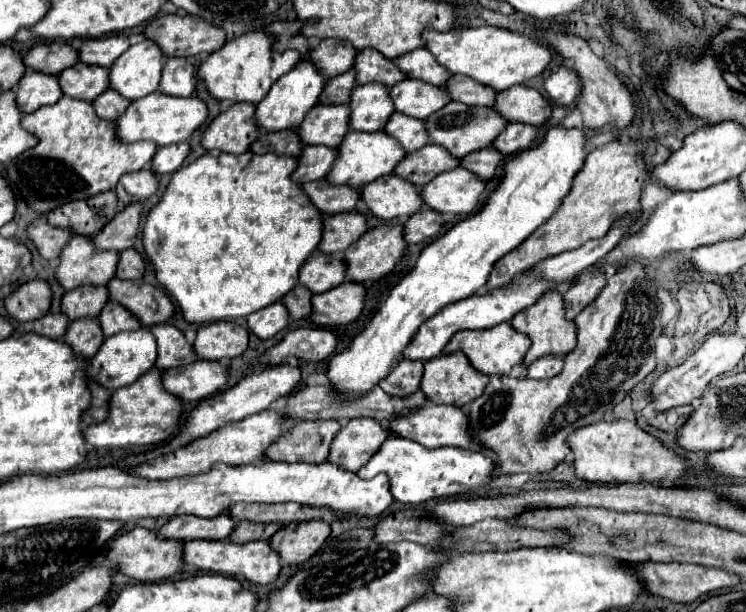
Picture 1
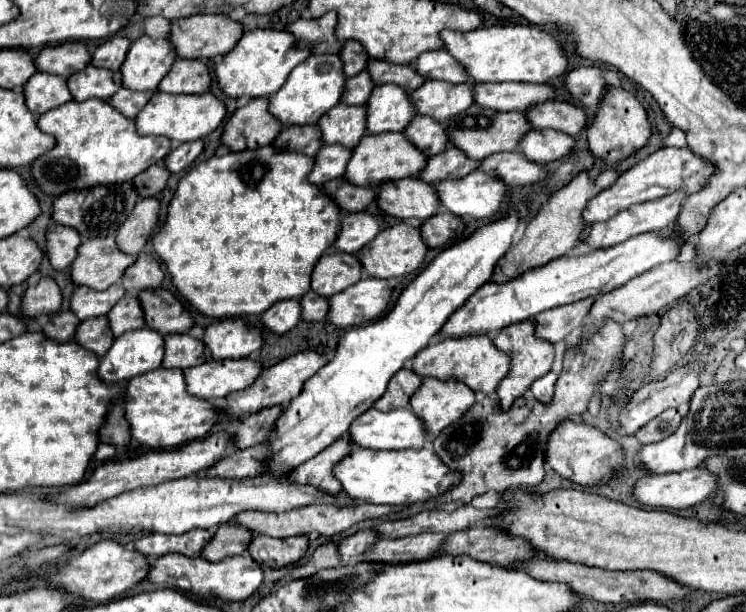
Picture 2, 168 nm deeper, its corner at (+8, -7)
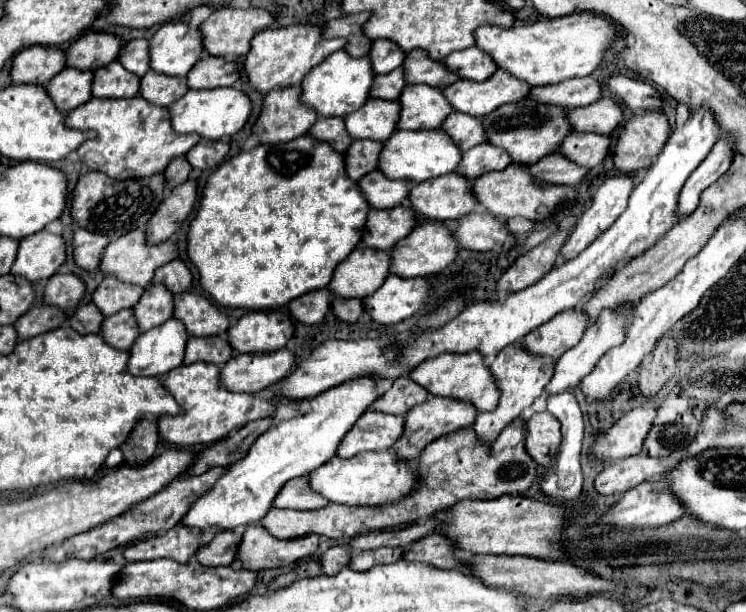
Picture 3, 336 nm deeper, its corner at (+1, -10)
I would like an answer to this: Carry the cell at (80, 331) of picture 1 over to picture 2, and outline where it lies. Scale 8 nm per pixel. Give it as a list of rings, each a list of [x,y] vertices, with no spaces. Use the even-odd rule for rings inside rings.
[[[102,315],[102,317],[92,317],[92,319],[82,321],[76,329],[74,339],[82,347],[86,347],[86,349],[94,351],[96,355],[104,357],[108,347],[114,343],[112,329],[108,327],[108,317]]]

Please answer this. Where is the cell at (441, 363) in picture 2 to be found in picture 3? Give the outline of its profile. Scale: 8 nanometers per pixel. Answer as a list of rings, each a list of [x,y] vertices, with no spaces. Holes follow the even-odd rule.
[[[475,350],[471,354],[443,352],[435,358],[427,358],[411,372],[411,380],[421,384],[429,394],[449,396],[449,398],[457,398],[457,400],[469,400],[475,404],[475,408],[479,412],[493,410],[499,402],[499,386],[495,384],[495,378],[493,378],[491,370],[487,368],[483,354],[477,354]]]

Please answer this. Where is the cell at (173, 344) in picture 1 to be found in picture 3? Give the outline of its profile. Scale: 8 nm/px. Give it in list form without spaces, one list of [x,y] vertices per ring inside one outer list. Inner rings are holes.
[[[207,336],[207,338],[189,338],[185,346],[185,360],[183,364],[193,362],[207,362],[215,366],[223,366],[233,356],[233,348],[221,336]]]

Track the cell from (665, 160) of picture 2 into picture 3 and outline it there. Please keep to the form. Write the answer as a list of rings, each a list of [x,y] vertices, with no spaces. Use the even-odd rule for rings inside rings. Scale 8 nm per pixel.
[[[631,174],[613,176],[601,184],[597,196],[593,198],[593,206],[577,220],[575,230],[561,248],[563,260],[575,258],[619,218],[619,214],[627,208],[627,198],[633,186],[635,180]]]

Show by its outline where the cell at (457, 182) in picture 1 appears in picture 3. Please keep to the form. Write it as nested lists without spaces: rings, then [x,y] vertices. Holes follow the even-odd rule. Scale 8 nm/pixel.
[[[511,164],[505,170],[499,172],[487,172],[473,180],[471,192],[475,194],[475,200],[485,206],[489,214],[495,218],[507,220],[507,218],[527,218],[527,220],[543,220],[549,218],[551,212],[561,204],[575,196],[575,188],[571,186],[545,186],[541,182],[535,182],[521,164]]]

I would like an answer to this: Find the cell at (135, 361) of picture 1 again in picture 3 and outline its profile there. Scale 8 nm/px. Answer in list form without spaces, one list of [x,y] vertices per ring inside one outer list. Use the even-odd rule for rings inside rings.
[[[175,318],[139,334],[129,350],[127,372],[153,378],[171,372],[183,362],[183,342],[187,342],[185,326]]]

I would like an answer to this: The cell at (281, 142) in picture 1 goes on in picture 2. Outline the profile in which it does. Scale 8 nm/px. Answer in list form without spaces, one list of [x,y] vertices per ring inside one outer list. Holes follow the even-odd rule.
[[[290,125],[284,127],[282,133],[276,137],[276,141],[272,143],[278,151],[296,151],[296,153],[304,153],[314,157],[318,153],[320,147],[324,147],[324,143],[320,143],[320,127],[316,125]]]

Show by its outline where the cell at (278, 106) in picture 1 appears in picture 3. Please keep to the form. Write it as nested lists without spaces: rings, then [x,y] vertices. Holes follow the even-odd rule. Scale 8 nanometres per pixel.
[[[337,50],[335,54],[329,54],[307,78],[301,82],[301,104],[311,106],[319,116],[347,116],[349,112],[359,110],[367,98],[369,88],[373,82],[373,70],[367,56],[353,58],[345,50]]]

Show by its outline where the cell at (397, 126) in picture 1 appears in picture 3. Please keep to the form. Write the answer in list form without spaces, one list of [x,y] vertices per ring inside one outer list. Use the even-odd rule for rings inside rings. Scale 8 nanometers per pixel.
[[[451,112],[445,122],[441,124],[441,130],[453,140],[453,144],[465,152],[477,144],[483,144],[483,126],[479,126],[479,118],[471,118],[469,114]]]

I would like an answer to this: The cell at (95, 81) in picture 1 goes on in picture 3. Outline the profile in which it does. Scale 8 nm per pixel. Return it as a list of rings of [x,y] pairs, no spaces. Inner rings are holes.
[[[113,60],[111,64],[95,70],[91,94],[97,98],[131,98],[139,92],[139,76],[123,70],[123,66]]]

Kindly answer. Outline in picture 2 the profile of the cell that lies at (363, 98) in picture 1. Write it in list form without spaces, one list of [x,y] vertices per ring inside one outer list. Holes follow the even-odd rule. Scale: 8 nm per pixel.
[[[378,85],[368,101],[368,133],[404,131],[416,117],[408,91],[396,85]]]

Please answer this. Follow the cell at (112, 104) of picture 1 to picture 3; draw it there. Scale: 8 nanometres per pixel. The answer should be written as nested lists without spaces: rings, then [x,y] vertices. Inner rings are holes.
[[[151,70],[141,78],[139,96],[155,106],[169,106],[187,92],[185,78],[163,78],[163,74],[151,74]]]

